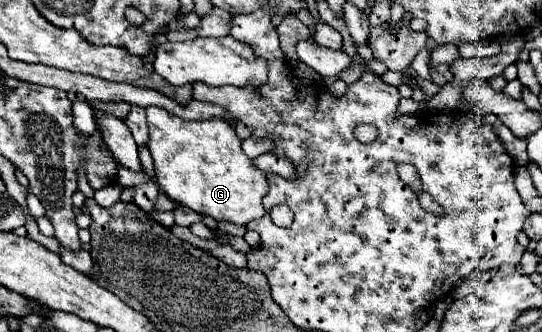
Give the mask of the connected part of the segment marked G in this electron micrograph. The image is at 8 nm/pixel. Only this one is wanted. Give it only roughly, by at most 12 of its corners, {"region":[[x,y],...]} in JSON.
{"region":[[147,107],[157,185],[247,225],[265,173],[223,119]]}

